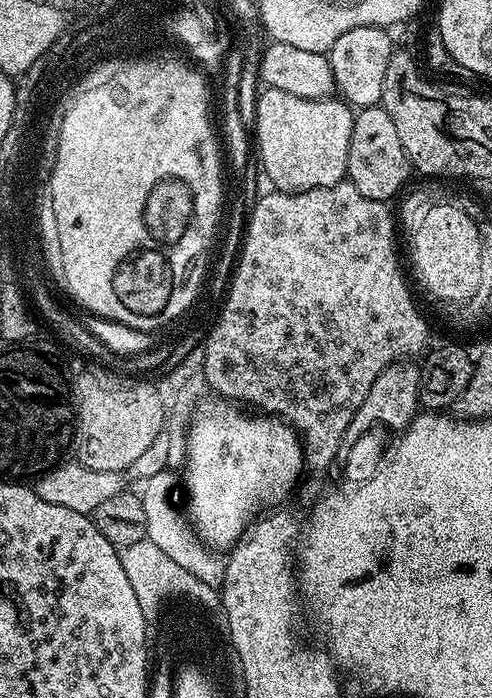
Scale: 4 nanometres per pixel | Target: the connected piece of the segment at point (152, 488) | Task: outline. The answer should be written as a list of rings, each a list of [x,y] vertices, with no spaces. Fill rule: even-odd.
[[[164,469],[145,479],[144,490],[140,492],[143,509],[146,515],[145,539],[154,542],[168,560],[184,567],[194,578],[199,578],[206,585],[220,589],[224,585],[224,560],[213,552],[200,538],[187,521],[187,517],[172,504],[172,492],[178,486],[178,476],[173,469]]]

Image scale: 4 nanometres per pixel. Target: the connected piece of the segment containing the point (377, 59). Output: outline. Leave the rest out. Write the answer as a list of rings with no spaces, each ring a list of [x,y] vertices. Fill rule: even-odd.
[[[358,26],[354,30],[346,30],[346,34],[342,34],[342,38],[338,38],[326,54],[334,74],[336,92],[353,109],[371,108],[380,104],[382,82],[386,82],[386,65],[390,63],[394,51],[388,34],[388,28]]]

